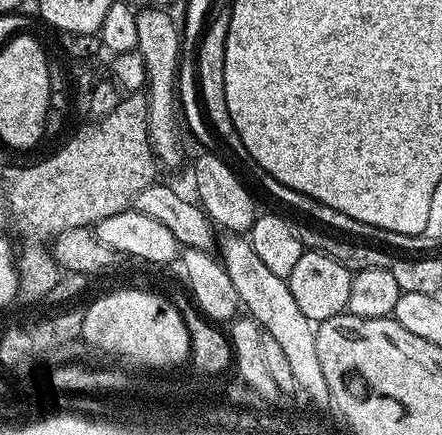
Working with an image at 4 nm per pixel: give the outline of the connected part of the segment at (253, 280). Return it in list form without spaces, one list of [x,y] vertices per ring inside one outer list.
[[[233,234],[223,237],[226,238],[223,240],[221,238],[218,243],[218,257],[234,284],[241,306],[261,326],[263,332],[274,337],[281,346],[301,393],[303,391],[314,404],[320,407],[329,406],[330,392],[324,380],[324,371],[320,368],[319,355],[316,353],[315,326],[297,306],[289,282],[268,270],[245,236]]]

